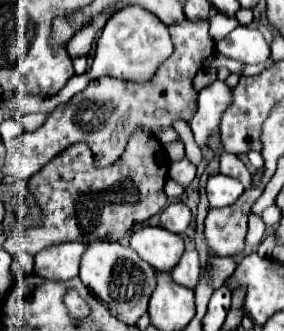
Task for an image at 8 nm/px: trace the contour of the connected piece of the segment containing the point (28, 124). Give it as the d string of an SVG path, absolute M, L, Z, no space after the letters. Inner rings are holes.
M32 113L32 115L22 115L18 119L24 127L24 131L36 131L38 127L42 127L42 123L46 121L46 115L44 113Z

